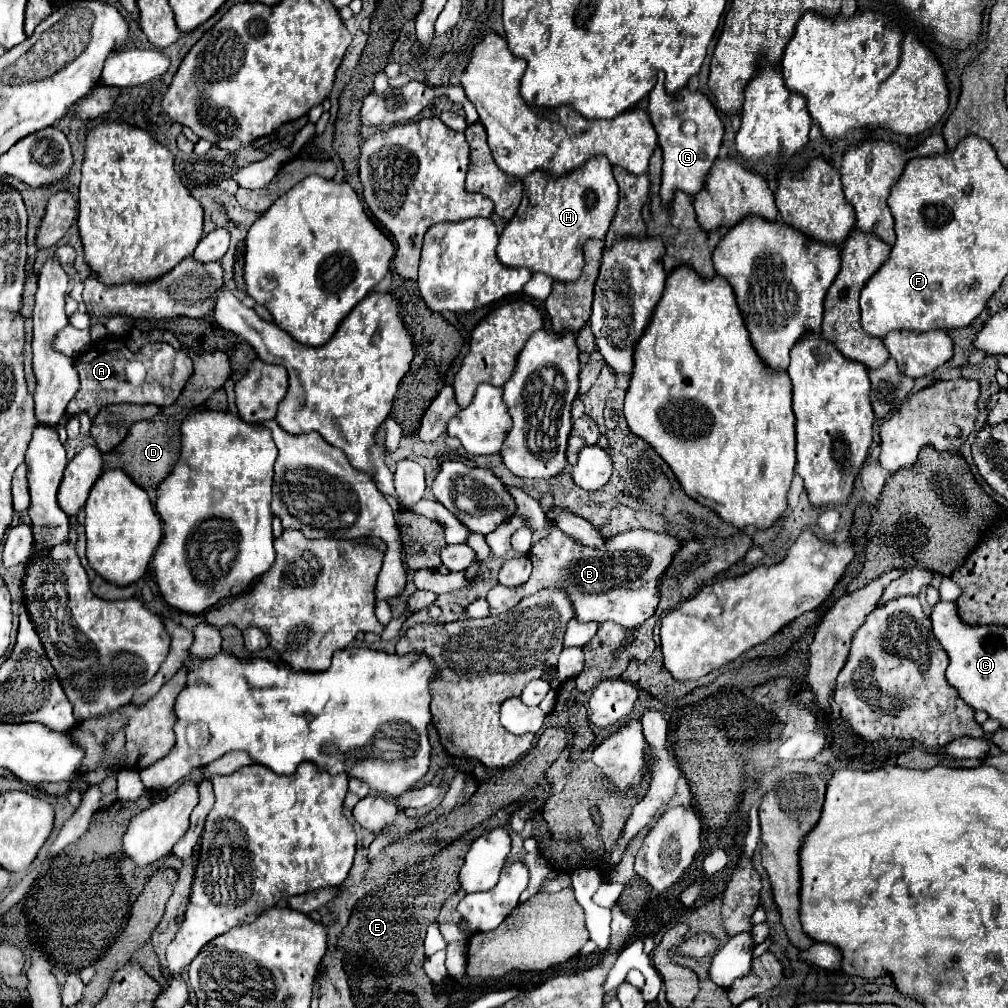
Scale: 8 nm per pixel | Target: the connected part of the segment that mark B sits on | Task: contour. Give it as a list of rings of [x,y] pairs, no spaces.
[[[552,527],[550,535],[534,543],[528,553],[528,559],[532,561],[530,579],[520,587],[496,585],[488,591],[486,599],[492,615],[500,615],[518,605],[520,599],[548,585],[560,585],[570,595],[578,621],[614,621],[634,629],[654,615],[660,603],[660,577],[678,549],[678,537],[670,533],[654,533],[650,529],[628,529],[614,537],[606,537],[602,549],[592,549]]]

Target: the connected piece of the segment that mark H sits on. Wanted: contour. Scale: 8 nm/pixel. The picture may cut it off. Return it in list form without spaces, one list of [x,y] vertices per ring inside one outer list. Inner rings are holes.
[[[592,157],[584,161],[578,169],[554,177],[542,169],[536,169],[524,177],[524,197],[514,217],[506,223],[500,233],[500,243],[496,247],[498,259],[502,265],[510,267],[526,267],[532,273],[544,273],[556,281],[574,281],[580,275],[584,265],[582,245],[586,239],[604,239],[610,227],[610,221],[616,211],[618,201],[618,185],[612,175],[612,167],[606,157]]]

